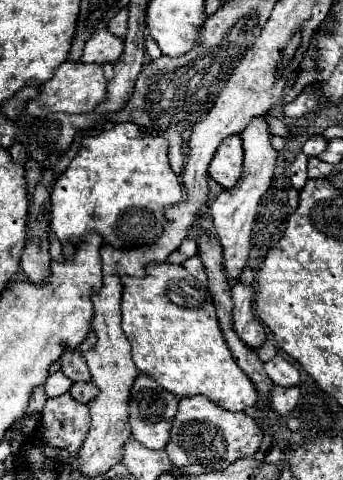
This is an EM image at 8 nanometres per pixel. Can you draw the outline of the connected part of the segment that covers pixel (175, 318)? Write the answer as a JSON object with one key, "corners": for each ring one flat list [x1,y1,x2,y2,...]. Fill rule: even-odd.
{"corners":[[148,263,144,277,120,275,122,281,122,331,132,345,132,359,140,375,152,377,160,387,174,393,176,397,204,395,218,407,226,411,244,411,256,403,254,383,236,365,232,351,228,349,222,331,218,327,214,303,210,299,208,287,196,281,180,265,170,263]]}

